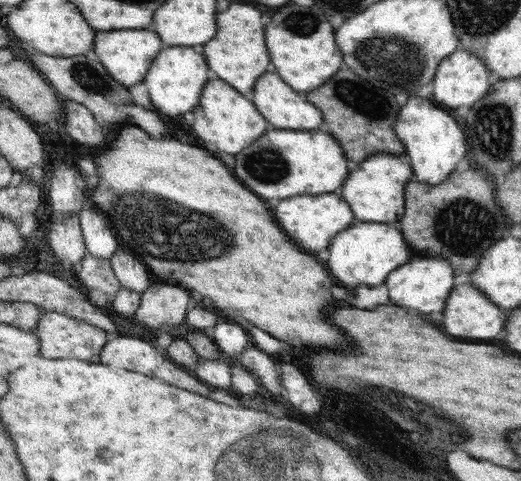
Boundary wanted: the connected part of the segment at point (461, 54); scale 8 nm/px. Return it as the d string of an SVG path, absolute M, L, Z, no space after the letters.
M458 49L440 63L436 72L436 93L432 97L438 105L456 109L456 107L472 107L476 101L480 101L488 92L491 91L491 85L494 81L492 71L476 54L470 53L466 49Z

